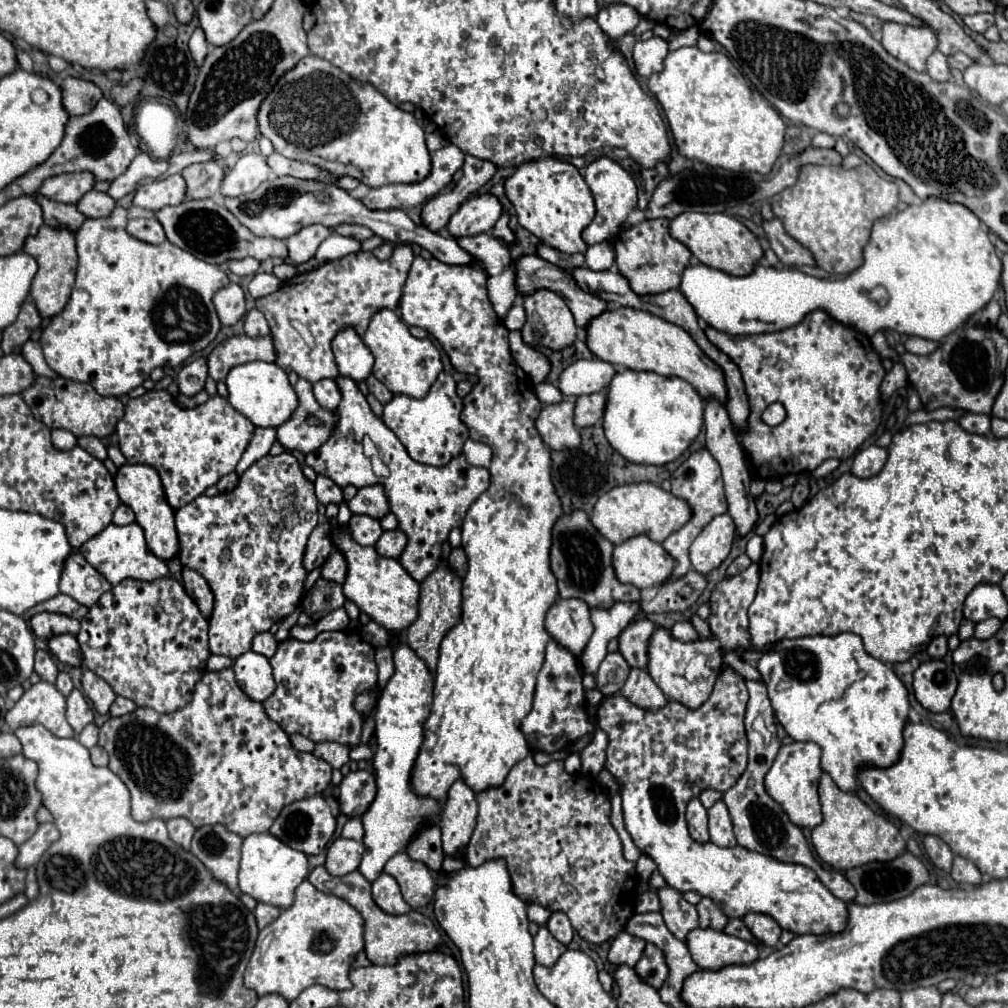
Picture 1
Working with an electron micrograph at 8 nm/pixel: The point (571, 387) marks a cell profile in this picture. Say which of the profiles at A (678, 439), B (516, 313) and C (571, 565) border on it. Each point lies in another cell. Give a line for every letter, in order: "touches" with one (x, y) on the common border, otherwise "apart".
A: touches (609, 381)
B: apart
C: apart

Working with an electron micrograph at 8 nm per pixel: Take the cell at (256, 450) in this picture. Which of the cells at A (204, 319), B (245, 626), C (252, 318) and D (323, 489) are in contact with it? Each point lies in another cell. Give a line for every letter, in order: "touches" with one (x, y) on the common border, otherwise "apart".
A: apart
B: touches (253, 463)
C: apart
D: apart

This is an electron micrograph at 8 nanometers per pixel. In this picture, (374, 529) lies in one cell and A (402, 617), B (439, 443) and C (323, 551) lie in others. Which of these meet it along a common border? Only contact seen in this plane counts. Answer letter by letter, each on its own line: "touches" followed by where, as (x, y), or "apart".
A: touches (355, 540)
B: apart
C: apart

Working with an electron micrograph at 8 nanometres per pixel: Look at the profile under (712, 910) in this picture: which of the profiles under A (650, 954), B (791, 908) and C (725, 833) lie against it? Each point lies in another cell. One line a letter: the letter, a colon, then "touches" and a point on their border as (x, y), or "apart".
A: apart
B: touches (717, 906)
C: apart

